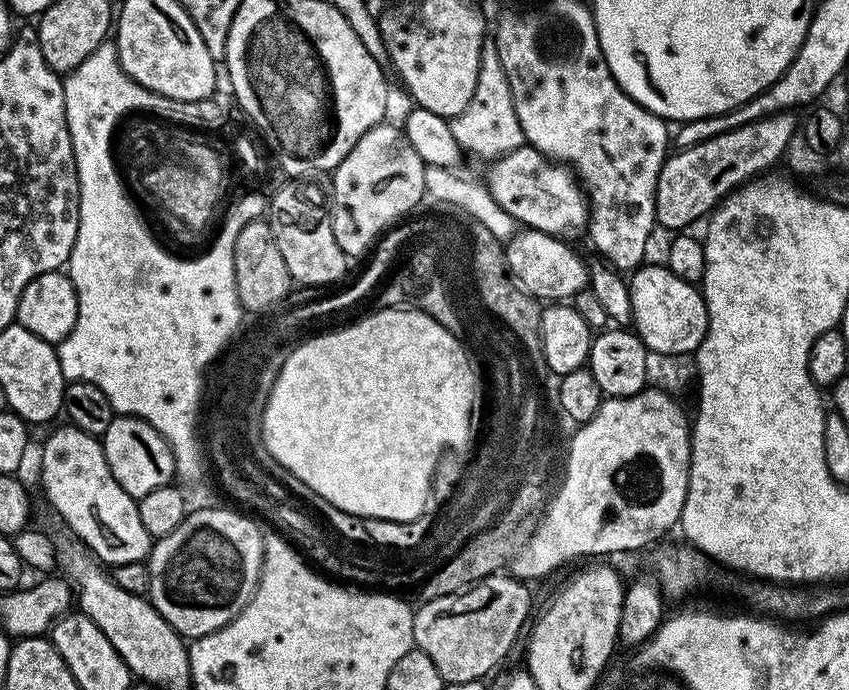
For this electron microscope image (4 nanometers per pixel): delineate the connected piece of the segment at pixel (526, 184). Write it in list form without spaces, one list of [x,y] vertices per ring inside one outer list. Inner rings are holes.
[[[525,144],[495,159],[489,166],[488,174],[484,176],[485,185],[496,204],[519,225],[559,237],[581,233],[587,227],[587,197],[565,165],[549,160],[537,148]]]

